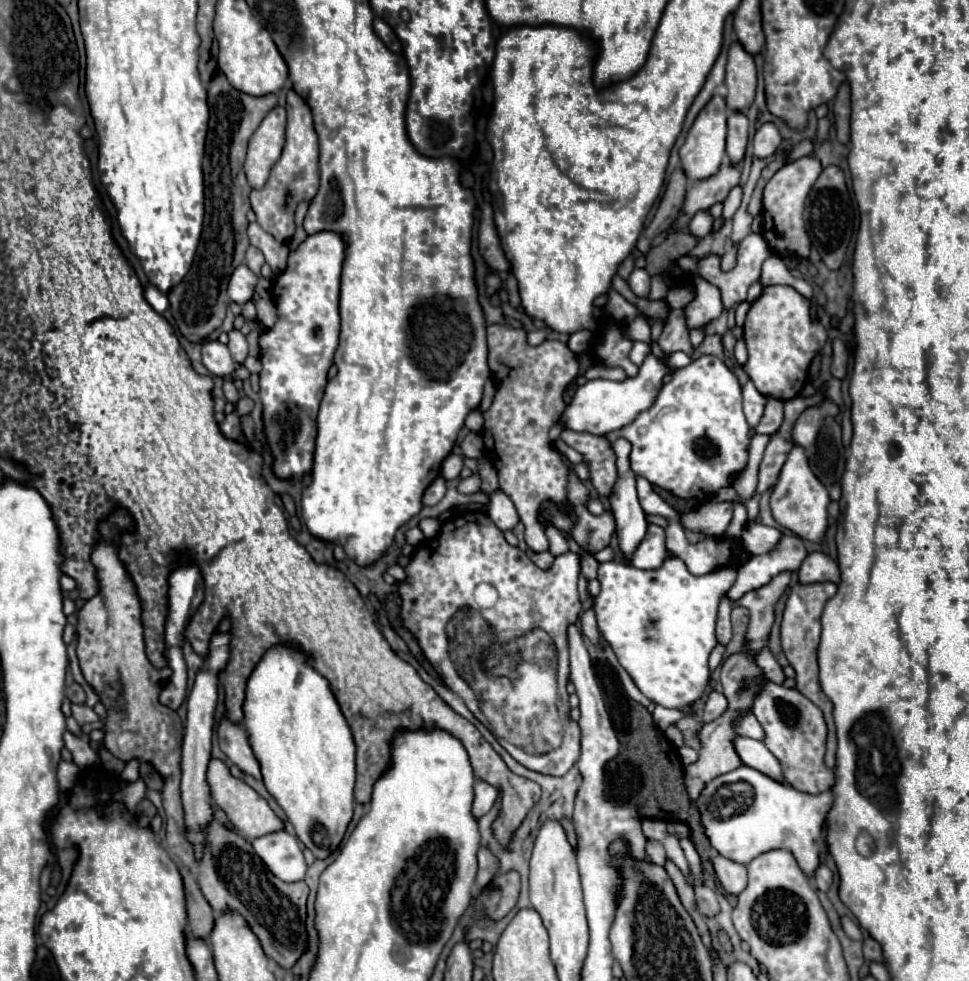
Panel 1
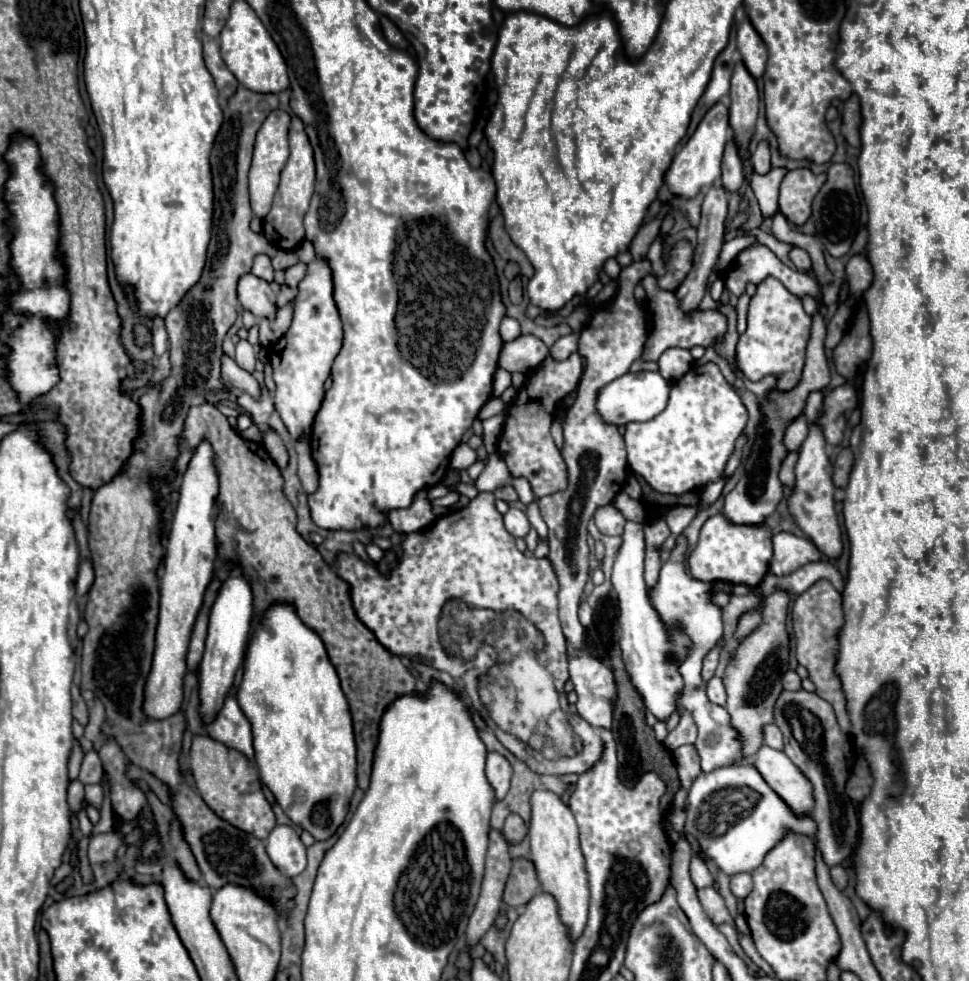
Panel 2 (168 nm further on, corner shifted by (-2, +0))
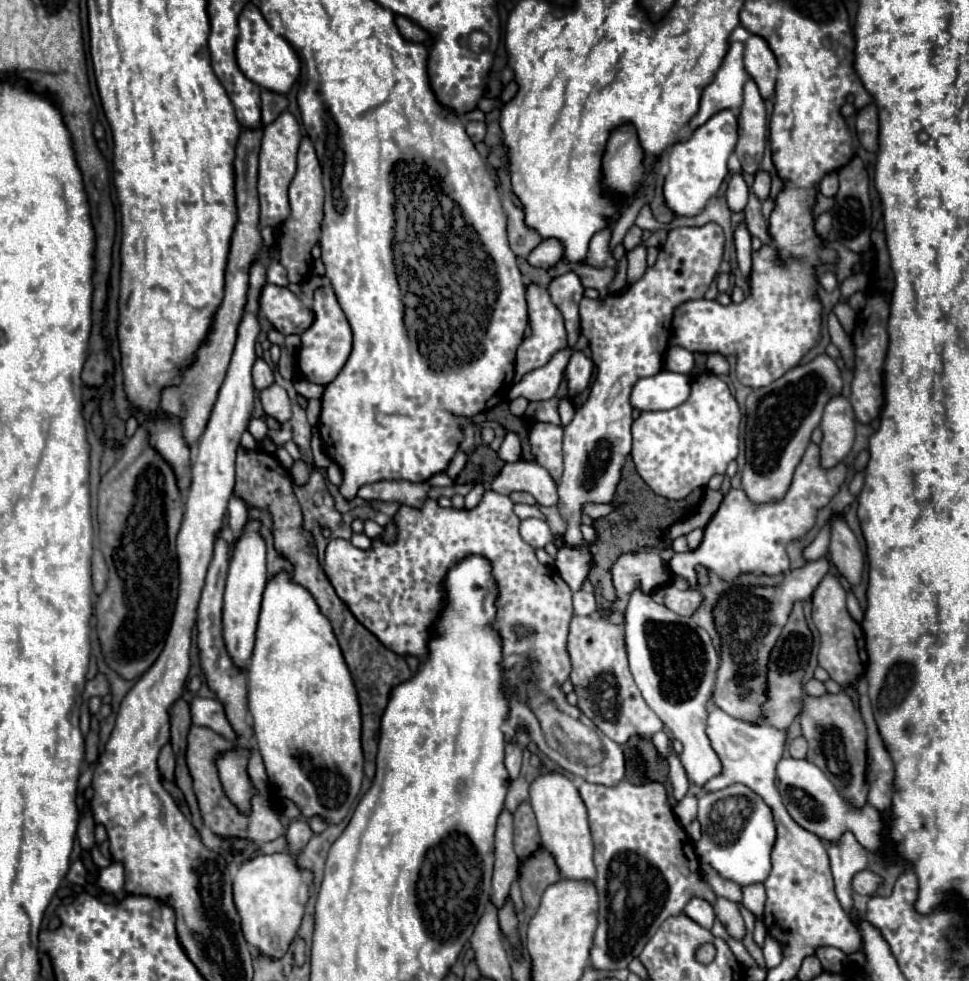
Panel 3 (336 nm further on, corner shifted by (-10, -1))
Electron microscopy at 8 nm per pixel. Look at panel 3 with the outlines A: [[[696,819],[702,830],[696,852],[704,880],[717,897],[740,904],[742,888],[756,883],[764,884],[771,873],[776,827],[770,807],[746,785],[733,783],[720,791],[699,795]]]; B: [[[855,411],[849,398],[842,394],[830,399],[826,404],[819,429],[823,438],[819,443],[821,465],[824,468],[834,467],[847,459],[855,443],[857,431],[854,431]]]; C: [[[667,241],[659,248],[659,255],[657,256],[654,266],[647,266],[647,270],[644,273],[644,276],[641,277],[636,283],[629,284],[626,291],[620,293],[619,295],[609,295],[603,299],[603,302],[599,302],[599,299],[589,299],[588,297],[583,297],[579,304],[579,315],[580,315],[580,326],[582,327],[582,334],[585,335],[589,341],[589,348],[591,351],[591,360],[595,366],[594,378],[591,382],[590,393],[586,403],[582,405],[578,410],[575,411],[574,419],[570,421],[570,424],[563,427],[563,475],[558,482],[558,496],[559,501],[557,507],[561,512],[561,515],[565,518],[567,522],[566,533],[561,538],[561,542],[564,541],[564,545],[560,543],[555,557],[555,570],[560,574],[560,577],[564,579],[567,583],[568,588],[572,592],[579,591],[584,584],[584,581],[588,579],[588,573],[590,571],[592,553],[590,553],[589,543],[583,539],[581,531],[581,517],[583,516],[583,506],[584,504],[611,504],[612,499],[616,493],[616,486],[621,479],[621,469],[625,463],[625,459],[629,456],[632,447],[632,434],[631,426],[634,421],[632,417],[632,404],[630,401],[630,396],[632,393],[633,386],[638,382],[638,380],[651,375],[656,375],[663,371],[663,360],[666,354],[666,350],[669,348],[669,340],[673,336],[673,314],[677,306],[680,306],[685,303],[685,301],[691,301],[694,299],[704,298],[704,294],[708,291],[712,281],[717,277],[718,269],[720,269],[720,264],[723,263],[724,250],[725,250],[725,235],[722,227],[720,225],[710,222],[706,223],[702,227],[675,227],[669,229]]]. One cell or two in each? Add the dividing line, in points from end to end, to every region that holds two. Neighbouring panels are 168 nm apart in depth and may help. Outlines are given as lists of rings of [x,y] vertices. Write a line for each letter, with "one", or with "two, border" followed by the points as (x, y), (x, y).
A: two, border (701, 864), (705, 863), (711, 866), (721, 876), (733, 880), (741, 888)
B: one
C: one

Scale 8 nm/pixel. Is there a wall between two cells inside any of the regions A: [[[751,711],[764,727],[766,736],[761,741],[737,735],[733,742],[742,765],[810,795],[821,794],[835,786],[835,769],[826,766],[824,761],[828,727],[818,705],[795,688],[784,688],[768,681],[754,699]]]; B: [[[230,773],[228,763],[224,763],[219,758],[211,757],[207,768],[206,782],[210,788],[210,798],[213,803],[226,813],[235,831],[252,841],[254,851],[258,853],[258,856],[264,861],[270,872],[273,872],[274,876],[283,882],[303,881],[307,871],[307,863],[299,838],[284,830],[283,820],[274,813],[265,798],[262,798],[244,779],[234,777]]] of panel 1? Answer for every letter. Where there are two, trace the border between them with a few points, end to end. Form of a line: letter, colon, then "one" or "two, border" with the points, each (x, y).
A: two, border (763, 741), (767, 749), (779, 762), (785, 782)
B: two, border (283, 829), (260, 835), (253, 841)

